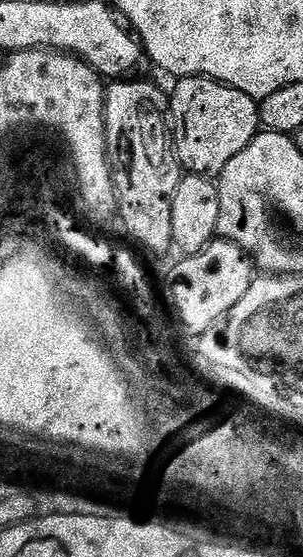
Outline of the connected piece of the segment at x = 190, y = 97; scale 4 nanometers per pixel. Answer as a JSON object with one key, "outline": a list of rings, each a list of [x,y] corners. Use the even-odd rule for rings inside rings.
{"outline":[[[181,77],[176,80],[173,95],[169,99],[169,115],[171,116],[171,138],[173,150],[177,153],[177,160],[182,168],[190,175],[220,176],[222,169],[236,157],[243,153],[247,145],[262,130],[261,109],[258,100],[247,97],[247,93],[239,93],[239,89],[216,83],[214,79],[204,77]]]}

